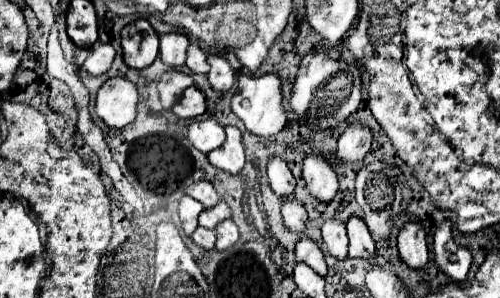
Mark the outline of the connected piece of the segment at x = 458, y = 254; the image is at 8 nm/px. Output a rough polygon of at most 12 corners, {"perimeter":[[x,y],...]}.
{"perimeter":[[452,221],[434,233],[438,269],[464,281],[472,251],[454,241]]}

